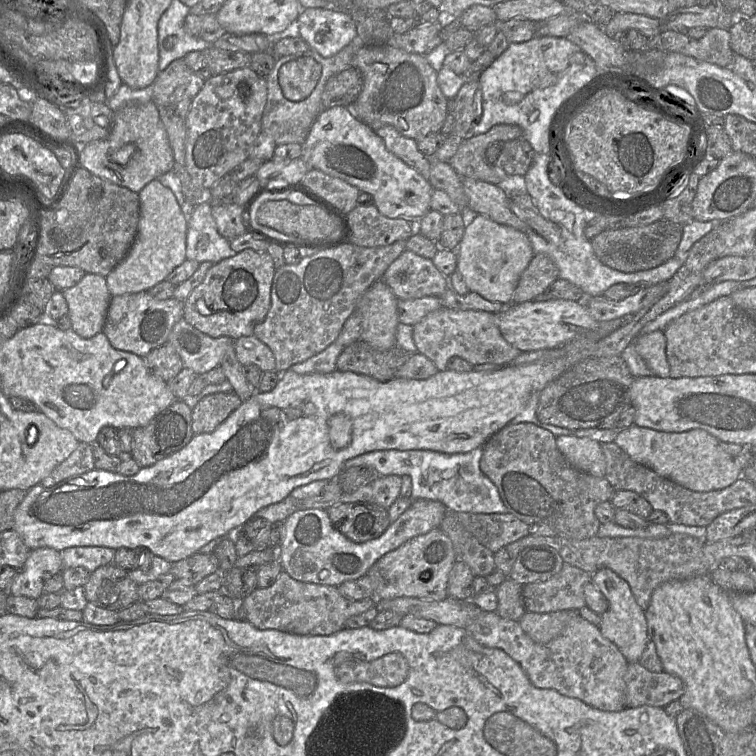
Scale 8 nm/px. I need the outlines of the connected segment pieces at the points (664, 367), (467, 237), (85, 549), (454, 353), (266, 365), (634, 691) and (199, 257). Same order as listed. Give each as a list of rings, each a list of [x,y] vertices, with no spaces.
[[[663,331],[639,334],[634,341],[637,353],[653,372],[653,376],[669,378],[670,366],[666,356],[666,338]]]
[[[470,214],[456,254],[457,271],[469,291],[487,301],[511,304],[519,278],[533,258],[534,251],[526,233],[482,214]]]
[[[76,546],[66,548],[60,553],[63,569],[83,567],[92,573],[97,568],[112,563],[115,551],[103,546]]]
[[[441,307],[413,326],[413,341],[417,353],[431,360],[440,372],[447,370],[448,360],[453,357],[459,357],[472,366],[487,363],[505,366],[511,364],[521,353],[502,336],[497,313],[485,311]]]
[[[254,335],[243,336],[234,341],[237,359],[244,365],[257,365],[263,372],[274,371],[276,361],[271,349]]]
[[[638,662],[628,664],[624,676],[625,707],[650,705],[665,707],[684,694],[684,683],[675,675],[662,671],[654,673]]]
[[[210,202],[199,203],[192,209],[187,221],[186,259],[196,260],[199,263],[209,261],[216,264],[236,254],[230,247],[230,241],[219,234],[211,209]]]

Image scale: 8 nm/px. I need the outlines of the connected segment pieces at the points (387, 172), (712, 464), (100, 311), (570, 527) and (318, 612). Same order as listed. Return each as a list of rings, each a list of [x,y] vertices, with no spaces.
[[[352,107],[322,109],[302,145],[302,159],[309,169],[321,170],[369,193],[379,212],[388,218],[418,221],[431,209],[434,188],[428,180],[387,150],[382,138],[355,116]]]
[[[632,425],[618,432],[614,443],[633,461],[644,465],[659,476],[697,492],[721,490],[742,477],[743,469],[729,455],[721,442],[703,429],[686,432],[664,432]]]
[[[86,273],[75,286],[62,291],[67,301],[72,329],[82,338],[101,332],[112,295],[106,277]]]
[[[532,423],[509,424],[492,435],[483,446],[479,467],[498,489],[509,513],[530,526],[535,523],[547,524],[555,530],[556,535],[573,540],[597,536],[601,522],[595,516],[595,507],[610,501],[615,492],[605,477],[595,477],[574,468],[559,451],[556,437]]]
[[[284,570],[270,587],[257,587],[242,600],[247,620],[260,630],[278,630],[296,635],[316,636],[332,635],[343,630],[350,617],[366,612],[375,603],[375,598],[347,599],[336,586],[298,581]]]

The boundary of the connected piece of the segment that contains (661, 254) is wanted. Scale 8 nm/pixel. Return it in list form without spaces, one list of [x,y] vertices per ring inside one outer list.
[[[661,219],[654,223],[608,229],[590,240],[597,258],[606,266],[626,273],[655,268],[675,256],[682,239],[683,225]]]

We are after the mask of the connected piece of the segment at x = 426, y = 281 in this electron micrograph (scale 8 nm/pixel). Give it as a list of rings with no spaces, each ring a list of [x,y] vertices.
[[[406,249],[386,270],[382,280],[399,300],[422,297],[440,297],[448,289],[448,278],[433,264],[432,260]]]

